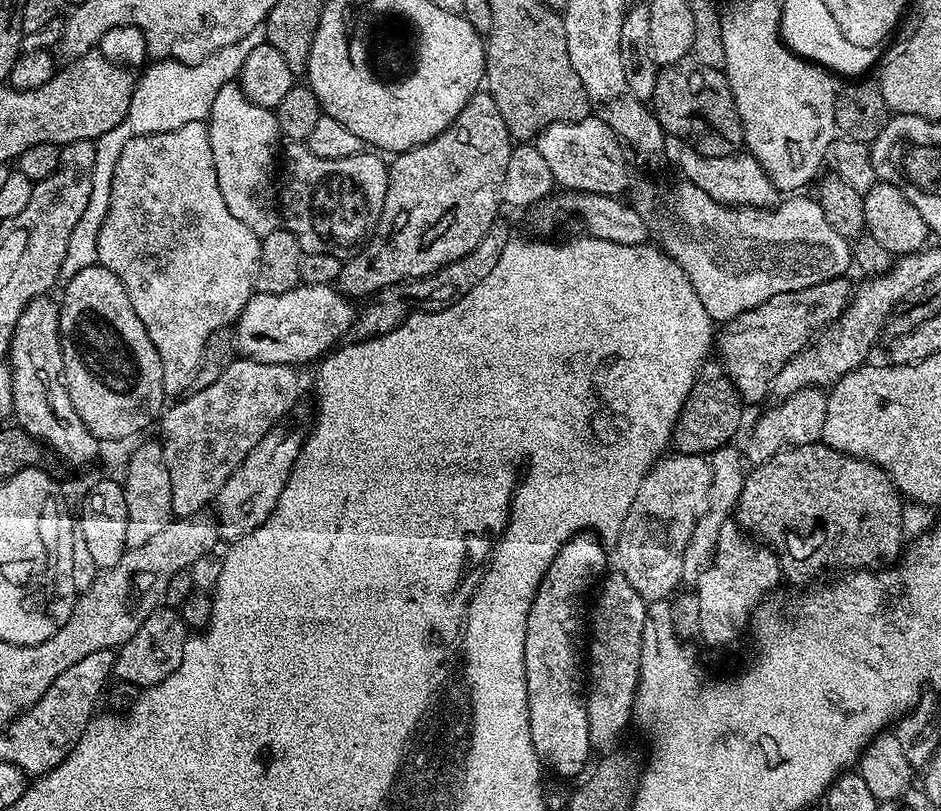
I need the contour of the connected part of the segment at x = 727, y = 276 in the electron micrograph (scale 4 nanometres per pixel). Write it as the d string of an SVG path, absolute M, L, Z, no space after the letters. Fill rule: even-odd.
M681 179L679 183L665 194L664 200L656 193L655 186L648 184L630 197L630 203L642 222L646 222L651 239L690 278L706 314L714 322L733 320L738 314L774 298L774 294L839 280L848 267L853 267L852 244L826 222L819 199L804 196L808 194L792 194L770 208L746 208L720 204L689 180Z

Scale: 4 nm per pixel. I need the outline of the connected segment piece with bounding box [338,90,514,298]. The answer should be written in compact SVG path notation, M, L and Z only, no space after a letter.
M477 90L470 98L470 102L466 102L466 106L462 106L462 110L458 114L456 121L446 130L442 130L442 134L438 134L430 142L419 144L417 148L411 148L410 150L399 153L393 159L396 161L391 161L388 164L386 202L384 203L384 209L378 218L375 228L372 229L363 247L355 254L352 254L357 254L357 256L349 255L347 257L349 260L345 259L340 265L340 278L338 281L340 291L349 298L357 298L356 296L371 298L386 286L394 286L395 284L401 284L404 280L417 280L423 276L429 276L446 266L450 266L454 262L458 262L458 258L466 258L466 254L470 254L470 250L477 248L482 242L482 238L486 238L486 230L490 230L492 223L501 215L500 208L502 209L502 205L504 204L504 199L502 198L502 182L506 178L506 166L510 162L510 154L512 153L513 147L513 138L506 130L506 122L502 122L502 114L498 114L498 106L494 102L494 98L487 90Z

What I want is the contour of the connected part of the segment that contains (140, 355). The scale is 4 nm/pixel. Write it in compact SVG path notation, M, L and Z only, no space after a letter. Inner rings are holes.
M97 262L78 270L63 287L64 300L59 306L64 384L78 418L101 442L124 440L151 424L153 427L166 404L162 358L158 358L142 318L134 314L126 286Z

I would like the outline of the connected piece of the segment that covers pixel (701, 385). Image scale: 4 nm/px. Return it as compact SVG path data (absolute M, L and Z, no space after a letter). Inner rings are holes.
M709 358L698 370L694 386L678 414L678 422L672 431L671 447L681 456L707 457L724 444L731 444L737 439L736 431L744 420L744 411L746 405L729 378L728 371L719 359Z

